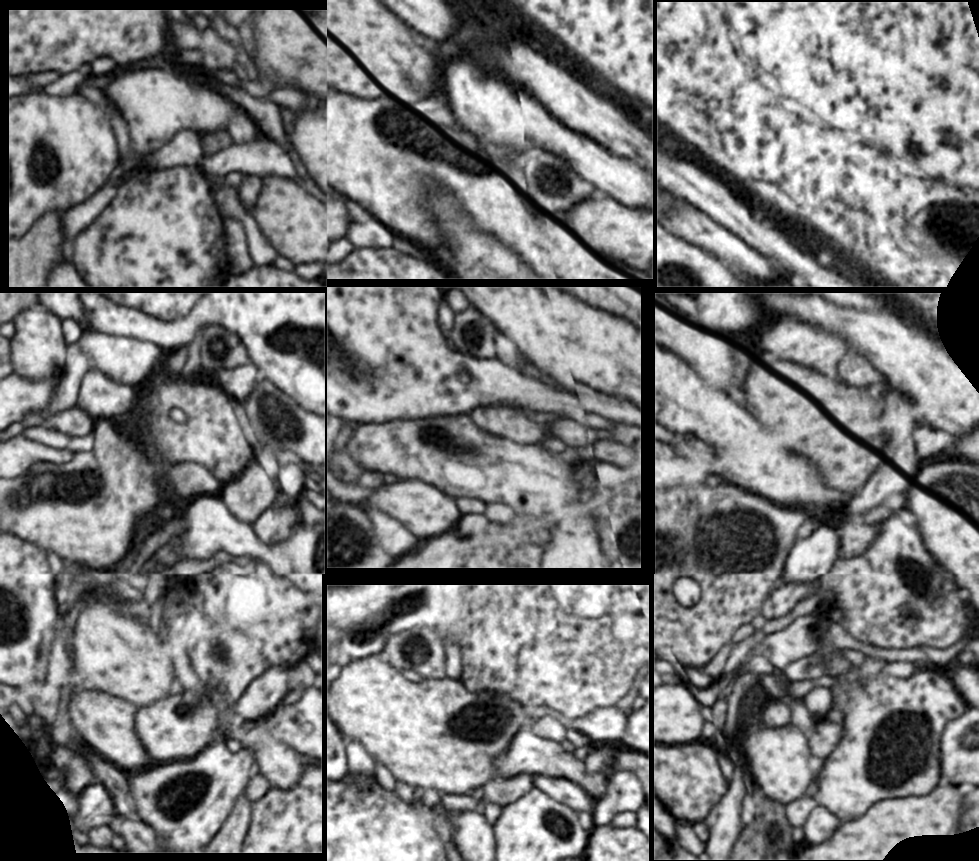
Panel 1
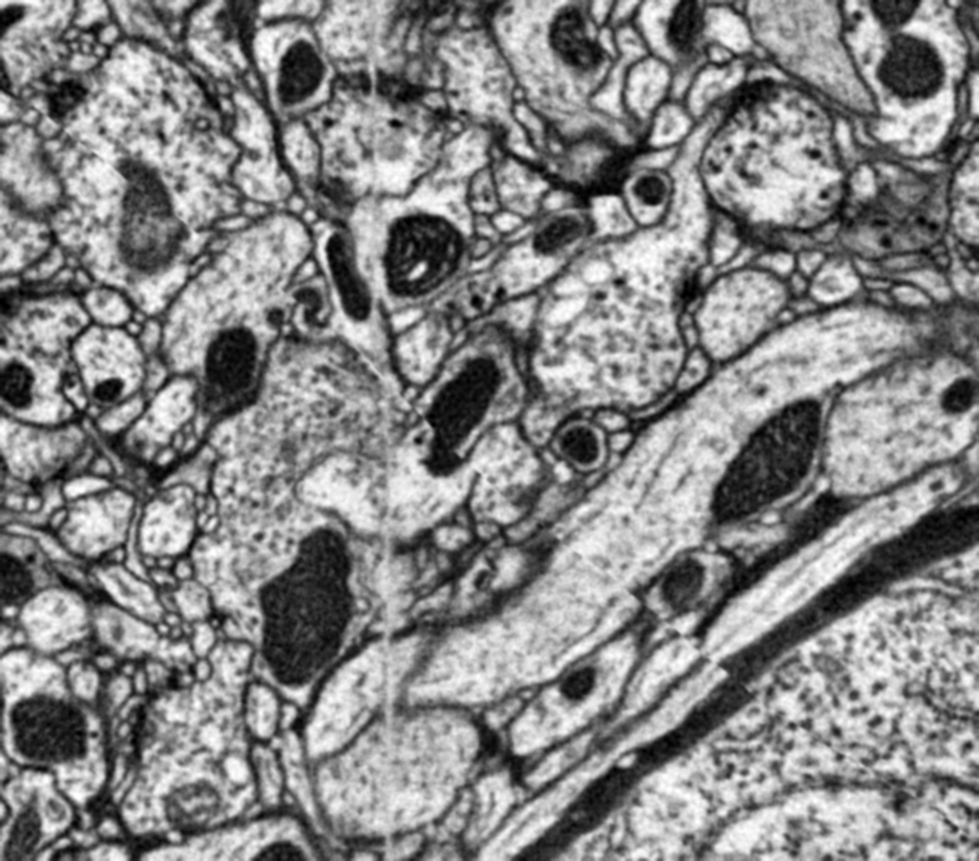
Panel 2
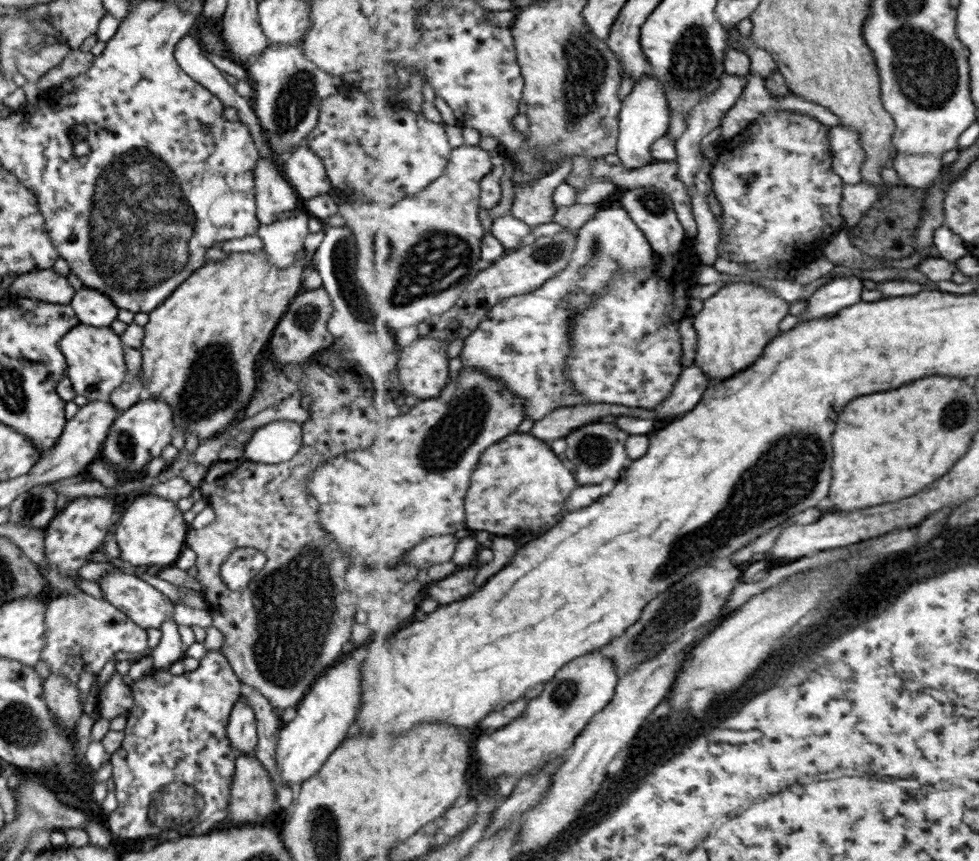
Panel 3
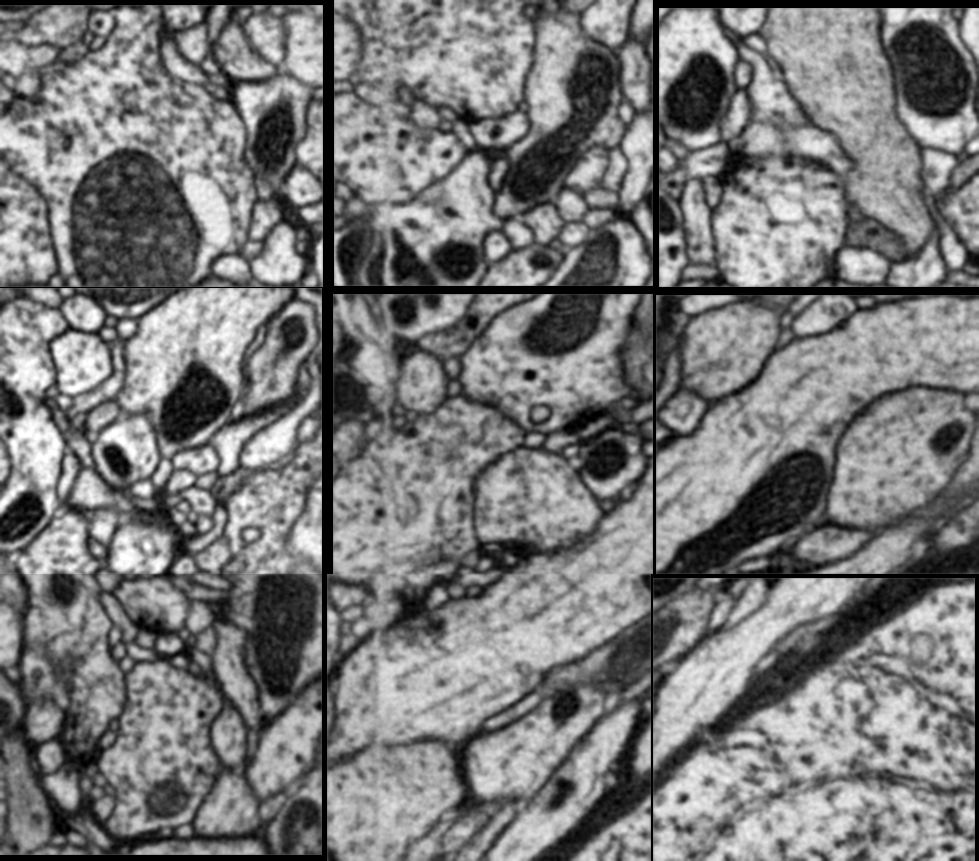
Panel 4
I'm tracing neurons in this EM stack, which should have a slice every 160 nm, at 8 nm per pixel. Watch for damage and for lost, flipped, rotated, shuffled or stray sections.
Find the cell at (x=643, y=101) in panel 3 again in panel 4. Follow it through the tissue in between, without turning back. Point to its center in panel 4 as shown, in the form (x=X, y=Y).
(x=640, y=143)

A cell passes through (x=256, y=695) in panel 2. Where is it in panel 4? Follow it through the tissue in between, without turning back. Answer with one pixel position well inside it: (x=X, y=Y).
(x=228, y=733)

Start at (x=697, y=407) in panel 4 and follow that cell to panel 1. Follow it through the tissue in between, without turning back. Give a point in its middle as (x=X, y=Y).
(x=373, y=232)

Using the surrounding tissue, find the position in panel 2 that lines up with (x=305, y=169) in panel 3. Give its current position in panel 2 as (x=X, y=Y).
(x=298, y=164)

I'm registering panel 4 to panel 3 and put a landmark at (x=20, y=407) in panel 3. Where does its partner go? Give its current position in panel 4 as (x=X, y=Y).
(x=16, y=408)

